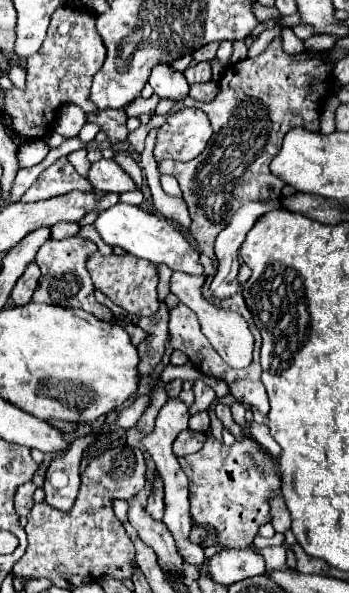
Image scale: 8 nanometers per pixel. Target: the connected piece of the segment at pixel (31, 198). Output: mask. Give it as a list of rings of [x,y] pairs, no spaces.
[[[58,158],[48,170],[40,174],[40,178],[26,190],[20,202],[36,202],[52,196],[60,196],[72,190],[92,190],[90,182],[82,178],[76,168],[66,160]]]

